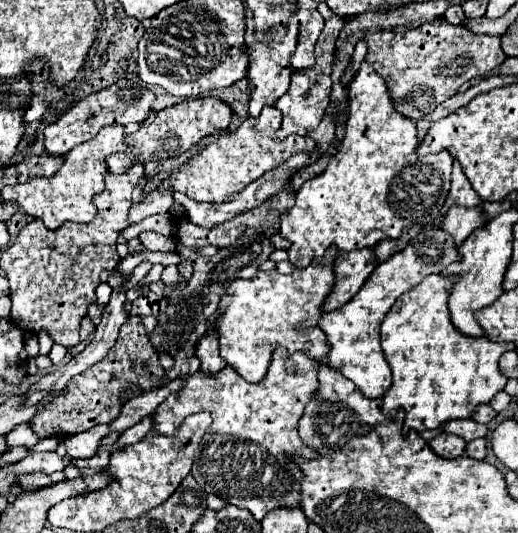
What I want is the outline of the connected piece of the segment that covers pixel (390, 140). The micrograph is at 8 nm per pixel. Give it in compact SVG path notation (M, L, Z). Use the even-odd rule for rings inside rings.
M362 62L360 72L348 84L348 122L340 150L318 178L302 184L294 208L282 216L280 234L292 242L290 264L306 268L330 246L342 252L372 248L384 238L398 238L406 228L432 226L450 190L452 158L446 152L440 154L440 186L420 186L416 178L408 180L410 168L420 164L416 146L416 124L394 110L384 80Z

